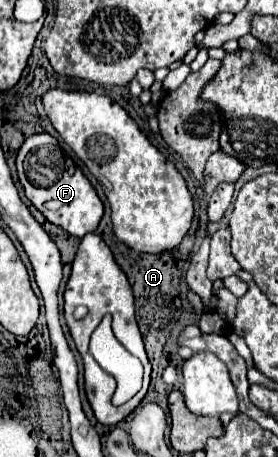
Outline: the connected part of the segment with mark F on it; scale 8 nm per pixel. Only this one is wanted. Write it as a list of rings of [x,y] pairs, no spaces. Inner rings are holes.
[[[41,132],[25,138],[23,146],[17,152],[17,172],[25,196],[33,202],[37,210],[41,210],[41,214],[49,222],[79,238],[97,228],[103,216],[103,202],[91,182],[81,172],[81,168],[61,150],[59,142],[51,134]]]

